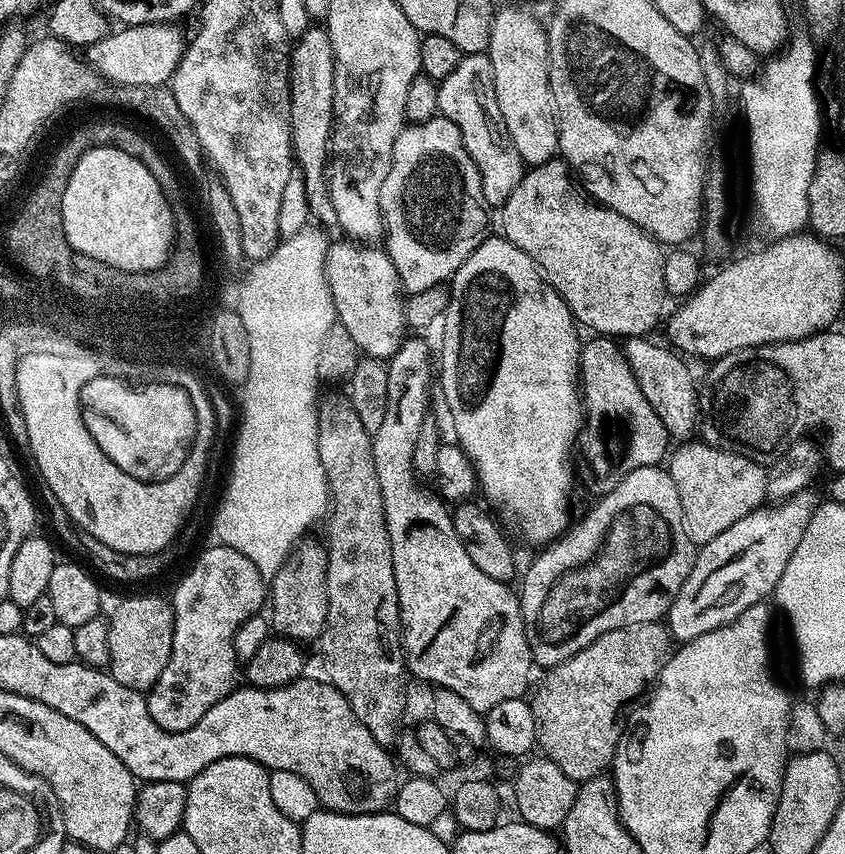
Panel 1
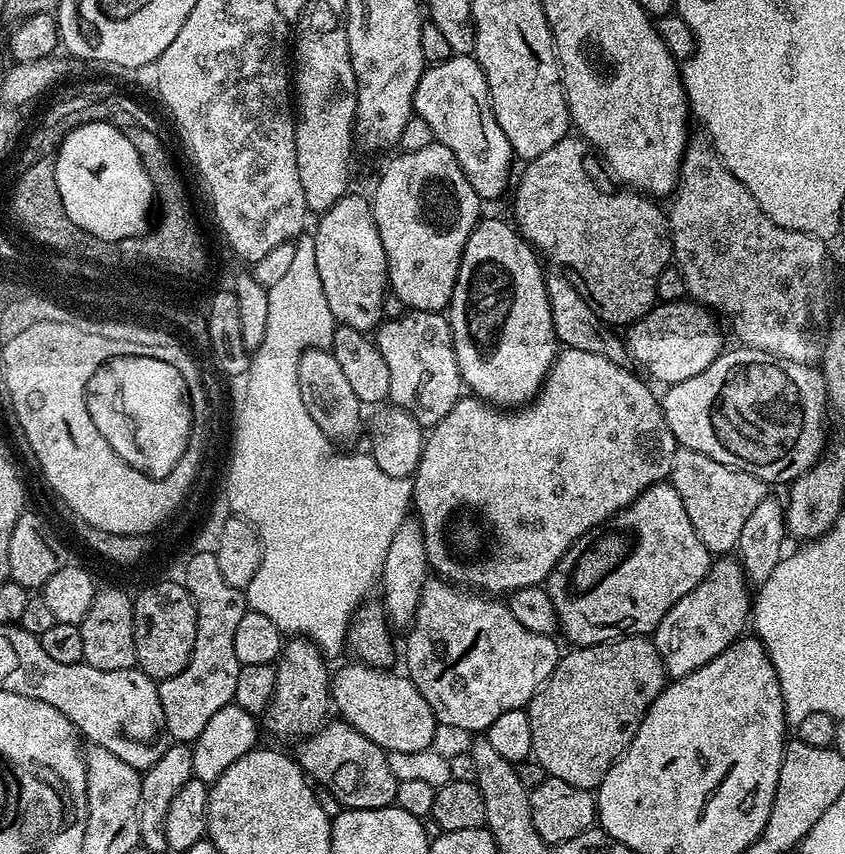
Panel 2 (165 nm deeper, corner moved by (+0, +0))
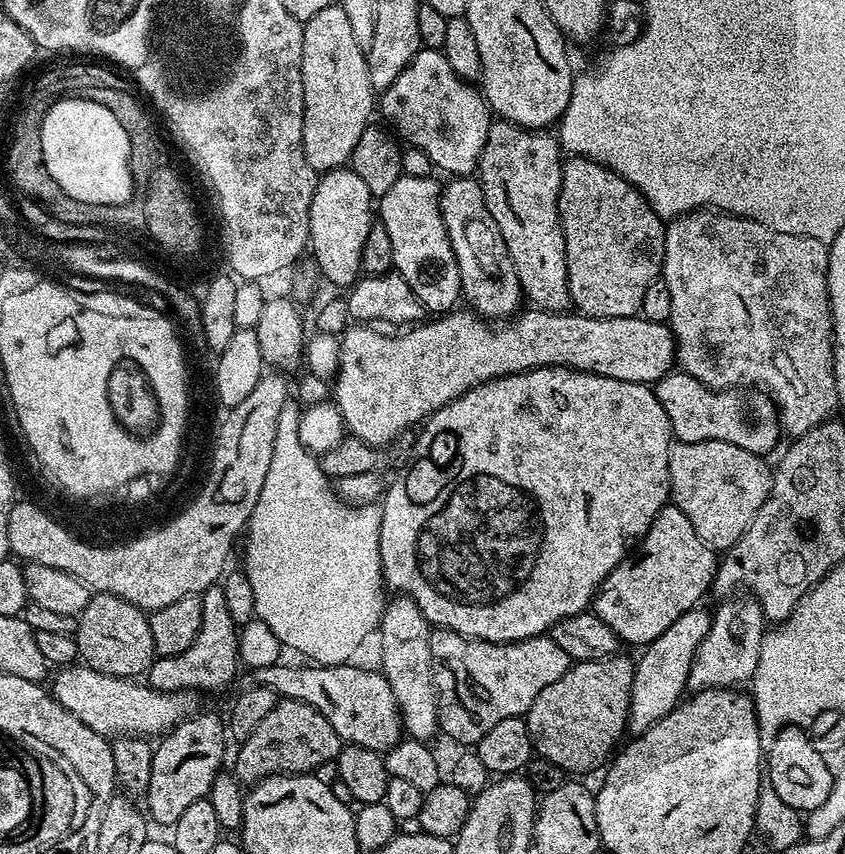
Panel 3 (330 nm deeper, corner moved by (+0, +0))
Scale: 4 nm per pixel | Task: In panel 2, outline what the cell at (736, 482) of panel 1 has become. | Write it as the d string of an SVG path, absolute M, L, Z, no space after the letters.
M677 447L670 483L674 490L678 490L682 506L686 506L690 526L694 526L698 538L702 538L713 554L728 554L735 549L742 526L746 526L746 518L758 510L758 502L762 502L766 495L764 481L754 478L754 474L722 466L722 462L714 462L714 458L693 448Z

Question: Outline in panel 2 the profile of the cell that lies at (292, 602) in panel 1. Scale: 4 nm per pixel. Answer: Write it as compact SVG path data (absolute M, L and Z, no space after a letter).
M292 636L289 641L275 661L274 694L262 713L263 731L265 728L276 740L292 740L311 733L329 719L328 708L330 712L330 668L324 665L324 653L306 636Z

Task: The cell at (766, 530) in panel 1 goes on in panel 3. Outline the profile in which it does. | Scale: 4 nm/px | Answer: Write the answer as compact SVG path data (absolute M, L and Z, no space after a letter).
M697 606L686 614L682 614L682 618L678 618L678 622L674 622L674 626L669 626L666 629L666 634L658 637L653 644L647 645L641 651L644 653L641 654L640 660L637 659L635 661L636 669L634 670L634 682L632 683L632 693L630 694L627 726L627 731L632 736L641 736L643 732L650 730L650 726L654 726L654 722L666 718L666 714L670 714L670 710L674 710L685 695L688 688L690 666L694 662L696 651L702 642L702 638L706 638L706 634L712 625L711 615L707 611L704 613L702 609L703 607Z

